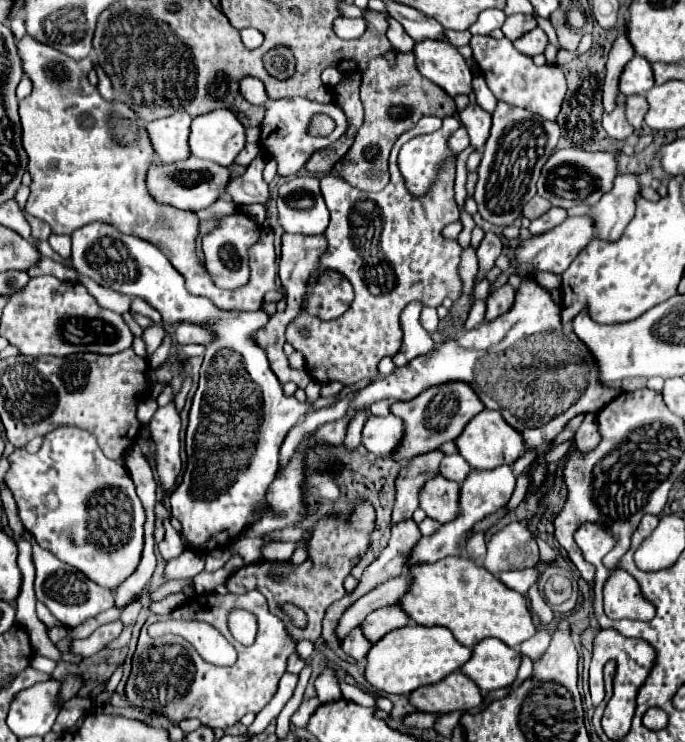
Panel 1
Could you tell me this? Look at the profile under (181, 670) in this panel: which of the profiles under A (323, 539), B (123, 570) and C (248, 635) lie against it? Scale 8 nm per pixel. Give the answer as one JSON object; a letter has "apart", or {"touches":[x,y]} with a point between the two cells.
{"A":{"touches":[268,609]},"B":"apart","C":{"touches":[232,634]}}

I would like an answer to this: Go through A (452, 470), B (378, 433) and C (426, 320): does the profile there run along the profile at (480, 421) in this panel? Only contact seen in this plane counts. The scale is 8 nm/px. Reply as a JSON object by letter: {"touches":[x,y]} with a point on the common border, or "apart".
{"A":{"touches":[465,460]},"B":"apart","C":"apart"}

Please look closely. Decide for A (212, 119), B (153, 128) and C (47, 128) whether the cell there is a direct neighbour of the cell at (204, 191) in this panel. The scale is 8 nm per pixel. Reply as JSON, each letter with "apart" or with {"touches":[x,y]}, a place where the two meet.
{"A":{"touches":[209,160]},"B":{"touches":[173,161]},"C":{"touches":[156,200]}}

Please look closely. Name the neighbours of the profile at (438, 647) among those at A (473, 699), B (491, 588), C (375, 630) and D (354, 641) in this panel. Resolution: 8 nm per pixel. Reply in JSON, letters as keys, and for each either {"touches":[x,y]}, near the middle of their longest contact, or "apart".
{"A":{"touches":[434,683]},"B":{"touches":[444,627]},"C":{"touches":[390,631]},"D":{"touches":[366,652]}}

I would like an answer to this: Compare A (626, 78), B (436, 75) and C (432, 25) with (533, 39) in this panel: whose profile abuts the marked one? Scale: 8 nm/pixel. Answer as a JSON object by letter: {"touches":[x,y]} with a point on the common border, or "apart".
{"A":"apart","B":"apart","C":"apart"}

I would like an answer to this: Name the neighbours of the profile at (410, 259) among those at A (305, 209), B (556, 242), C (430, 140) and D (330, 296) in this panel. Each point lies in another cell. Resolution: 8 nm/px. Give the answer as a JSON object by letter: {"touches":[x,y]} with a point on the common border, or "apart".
{"A":{"touches":[324,203]},"B":"apart","C":{"touches":[437,169]},"D":{"touches":[348,306]}}

